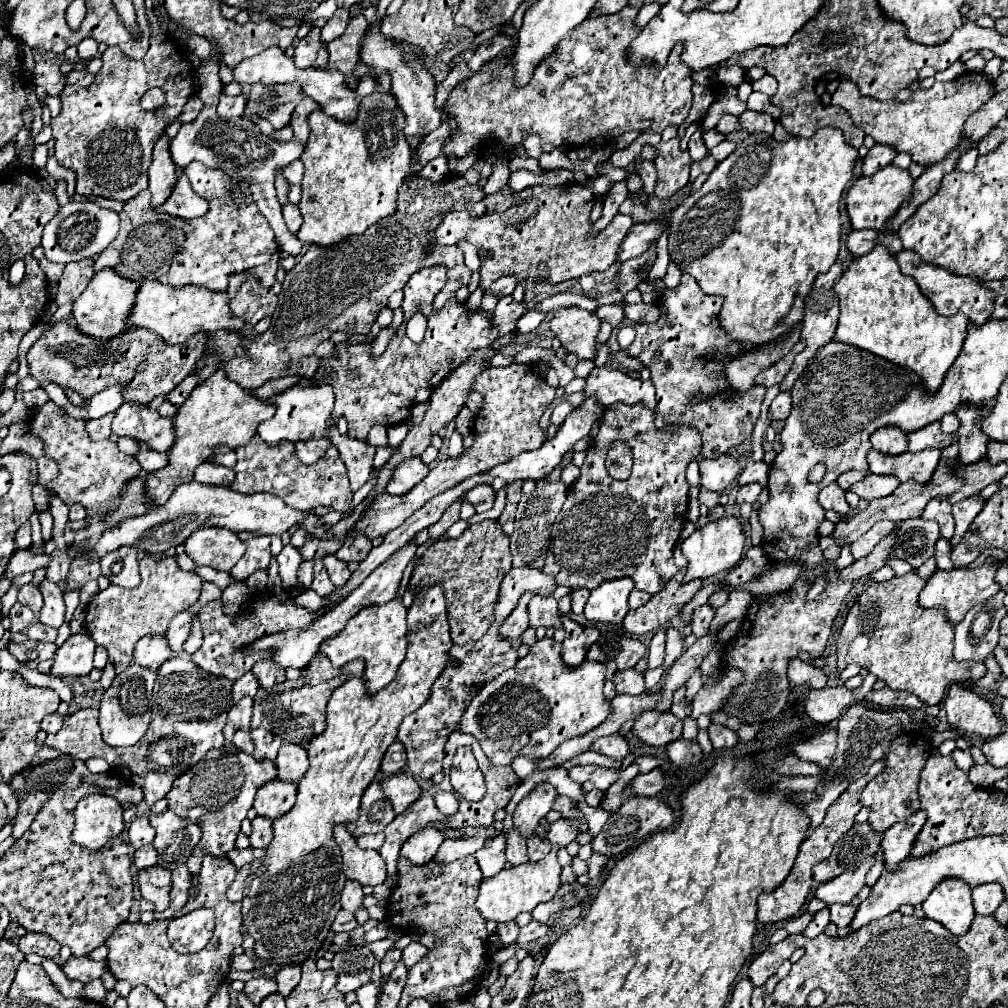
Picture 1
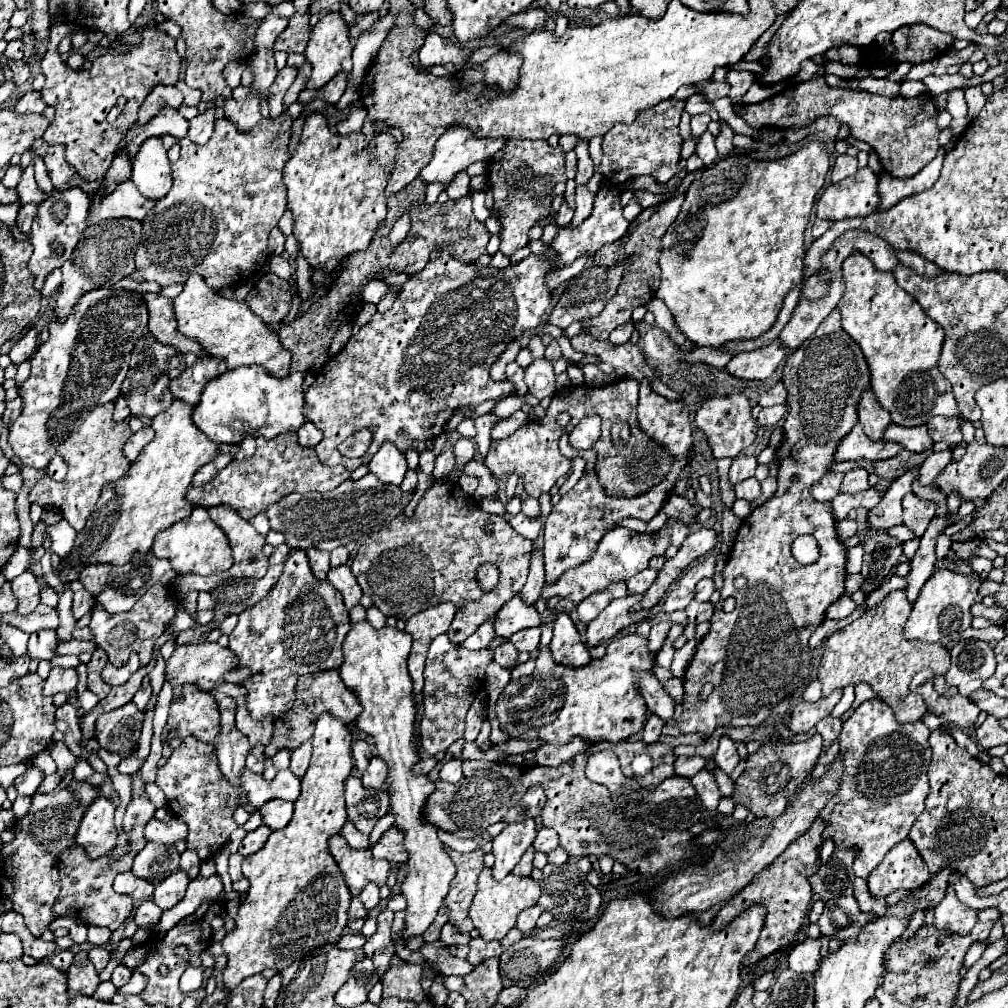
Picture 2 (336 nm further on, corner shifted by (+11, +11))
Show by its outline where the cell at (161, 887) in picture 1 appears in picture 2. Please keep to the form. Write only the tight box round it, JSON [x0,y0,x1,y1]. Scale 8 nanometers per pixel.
[154,871,188,909]

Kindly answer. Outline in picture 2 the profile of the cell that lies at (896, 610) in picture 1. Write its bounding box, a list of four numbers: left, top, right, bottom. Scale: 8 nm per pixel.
[818,589,950,723]

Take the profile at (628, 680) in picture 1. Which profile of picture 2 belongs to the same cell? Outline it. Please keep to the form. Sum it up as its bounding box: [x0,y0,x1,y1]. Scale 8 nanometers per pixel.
[664,677,684,703]

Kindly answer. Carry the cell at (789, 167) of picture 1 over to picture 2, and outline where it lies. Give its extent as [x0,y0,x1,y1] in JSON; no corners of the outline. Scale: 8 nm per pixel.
[656,141,830,347]

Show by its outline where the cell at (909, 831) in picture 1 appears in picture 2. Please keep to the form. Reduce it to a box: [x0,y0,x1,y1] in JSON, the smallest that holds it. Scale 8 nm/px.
[868,837,930,897]

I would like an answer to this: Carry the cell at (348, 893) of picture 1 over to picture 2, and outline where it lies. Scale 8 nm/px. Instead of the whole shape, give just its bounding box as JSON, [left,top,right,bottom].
[358,883,380,909]

